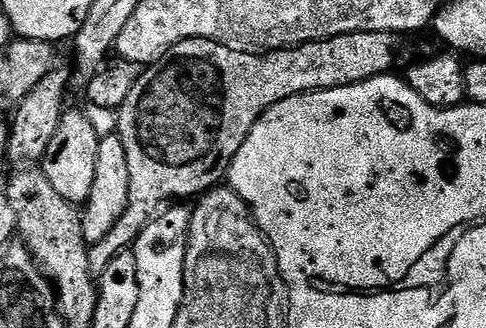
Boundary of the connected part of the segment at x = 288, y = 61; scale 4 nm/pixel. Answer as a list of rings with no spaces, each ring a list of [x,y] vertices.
[[[389,30],[361,31],[266,52],[252,52],[247,48],[226,46],[224,42],[190,38],[169,48],[164,58],[158,58],[140,73],[133,92],[129,92],[128,99],[117,112],[117,133],[125,144],[125,154],[129,160],[129,204],[109,236],[90,247],[91,273],[96,276],[103,274],[113,256],[122,250],[131,250],[144,226],[168,204],[187,200],[183,198],[194,199],[218,187],[226,179],[227,170],[237,152],[241,152],[241,144],[245,144],[257,120],[266,110],[273,108],[273,104],[298,94],[352,86],[358,82],[368,82],[370,78],[378,78],[380,74],[391,74],[395,66],[395,45],[399,38],[398,33]]]

